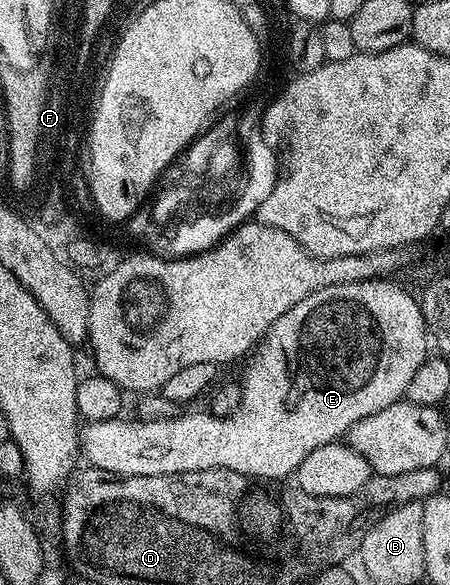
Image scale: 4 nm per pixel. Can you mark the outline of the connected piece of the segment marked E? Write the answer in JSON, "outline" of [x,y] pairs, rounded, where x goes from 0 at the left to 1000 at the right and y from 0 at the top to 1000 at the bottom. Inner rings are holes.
{"outline":[[[842,474],[818,480],[791,480],[773,487],[729,487],[720,494],[702,494],[702,501],[676,508],[676,515],[658,515],[658,521],[649,521],[649,528],[640,528],[631,542],[622,542],[593,562],[591,574],[562,609],[564,622],[549,631],[547,648],[536,650],[533,692],[507,715],[491,716],[449,701],[451,704],[431,703],[424,709],[389,706],[369,716],[264,713],[240,720],[200,720],[178,737],[178,771],[187,785],[193,785],[189,790],[202,798],[220,798],[222,803],[251,812],[389,812],[427,803],[496,798],[522,803],[524,809],[549,814],[558,821],[627,819],[633,812],[651,814],[660,807],[667,788],[676,788],[676,781],[684,781],[693,768],[758,752],[776,738],[778,730],[791,726],[791,720],[809,720],[809,713],[827,713],[827,706],[844,706],[844,699],[862,699],[862,692],[896,687],[907,658],[916,658],[916,644],[924,639],[924,631],[933,631],[933,624],[951,610],[951,600],[947,600],[951,568],[938,540],[936,516],[922,506],[918,511],[898,492],[864,484],[867,480],[864,475]]]}

